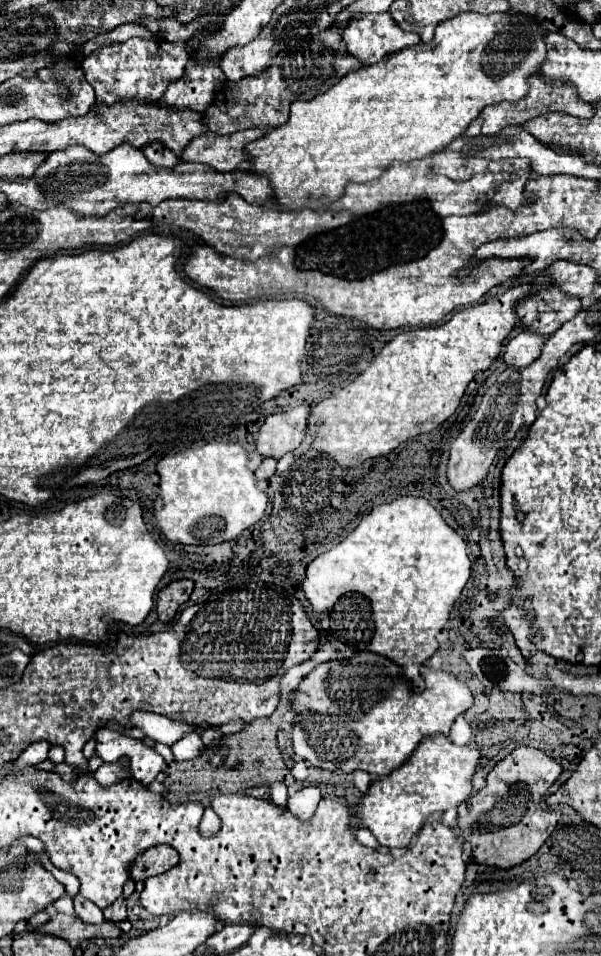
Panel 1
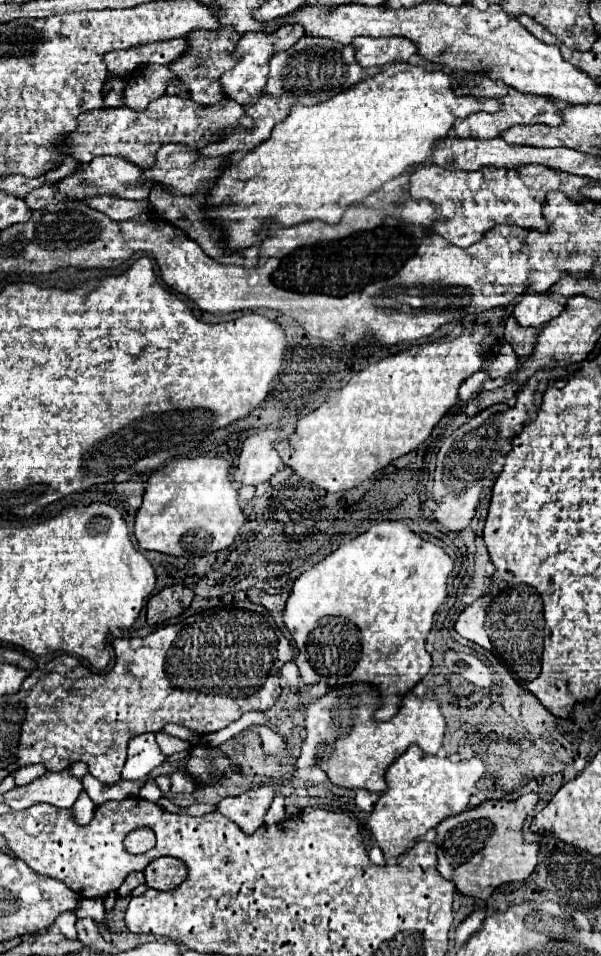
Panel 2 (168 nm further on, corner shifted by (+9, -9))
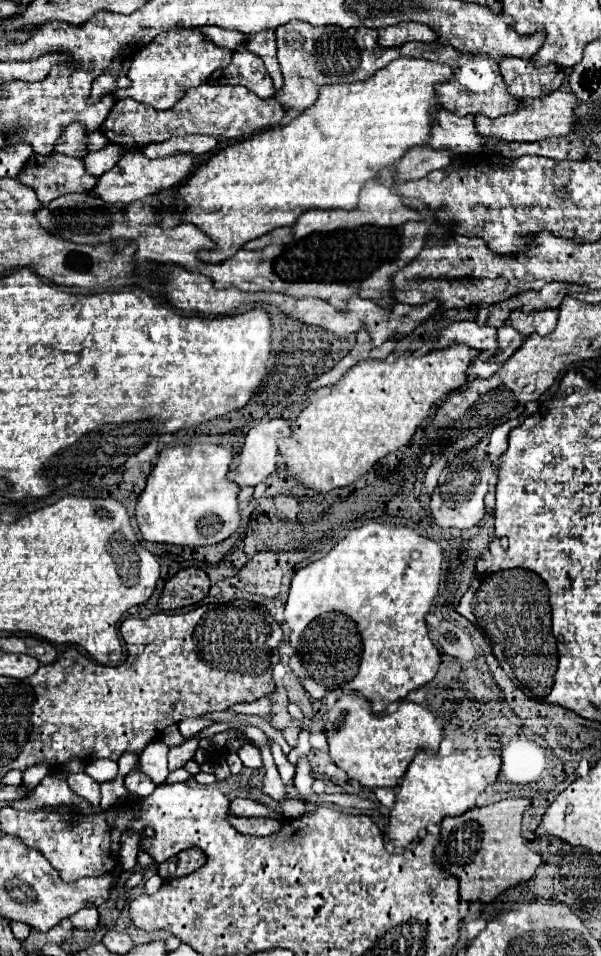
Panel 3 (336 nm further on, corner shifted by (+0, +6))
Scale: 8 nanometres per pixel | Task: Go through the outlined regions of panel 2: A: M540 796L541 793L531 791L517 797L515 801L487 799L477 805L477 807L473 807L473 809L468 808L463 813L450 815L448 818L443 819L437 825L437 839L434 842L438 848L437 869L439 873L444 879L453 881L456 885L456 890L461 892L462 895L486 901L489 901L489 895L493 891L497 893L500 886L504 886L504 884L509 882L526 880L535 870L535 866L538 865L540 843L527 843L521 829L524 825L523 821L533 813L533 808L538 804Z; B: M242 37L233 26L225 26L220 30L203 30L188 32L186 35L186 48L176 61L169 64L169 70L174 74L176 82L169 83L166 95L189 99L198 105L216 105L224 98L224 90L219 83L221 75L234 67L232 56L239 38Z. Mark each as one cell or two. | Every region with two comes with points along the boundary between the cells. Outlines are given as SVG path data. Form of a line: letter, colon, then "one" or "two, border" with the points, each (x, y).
A: one
B: one

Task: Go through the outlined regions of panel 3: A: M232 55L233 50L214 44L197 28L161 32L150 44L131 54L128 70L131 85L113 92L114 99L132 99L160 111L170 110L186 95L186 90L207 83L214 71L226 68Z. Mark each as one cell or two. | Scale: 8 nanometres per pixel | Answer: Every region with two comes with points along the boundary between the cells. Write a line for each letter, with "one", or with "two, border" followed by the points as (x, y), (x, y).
A: one

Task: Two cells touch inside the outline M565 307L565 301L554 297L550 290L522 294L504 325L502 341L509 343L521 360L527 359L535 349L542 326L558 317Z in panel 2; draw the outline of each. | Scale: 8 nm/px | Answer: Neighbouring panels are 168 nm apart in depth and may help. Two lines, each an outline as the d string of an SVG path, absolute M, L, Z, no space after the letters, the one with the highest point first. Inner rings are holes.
M550 290L544 293L526 292L514 303L512 314L524 327L542 327L564 311L565 301L556 298Z
M510 314L504 325L503 342L509 343L520 359L527 359L533 353L542 327L524 327Z

